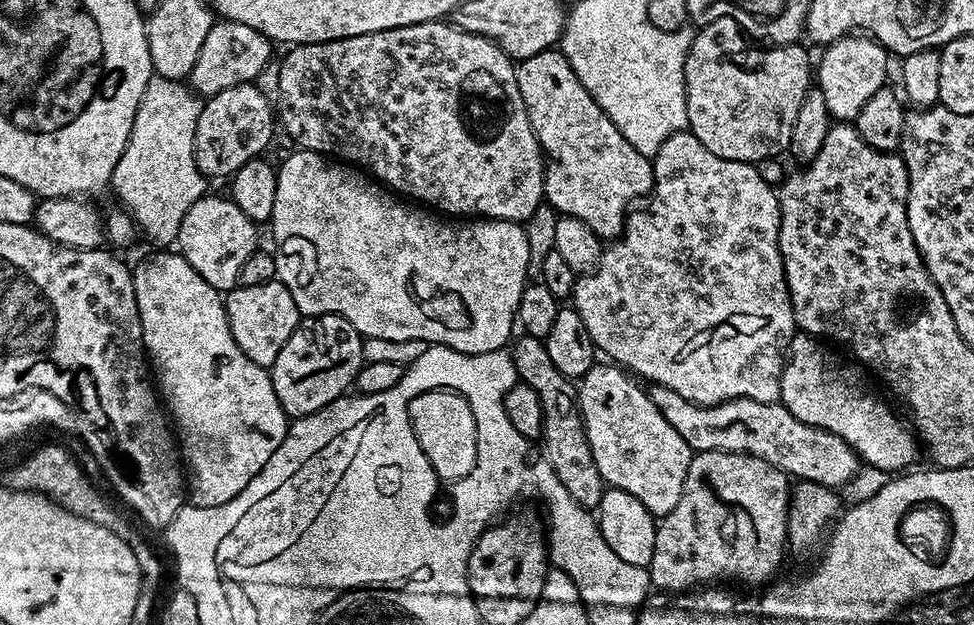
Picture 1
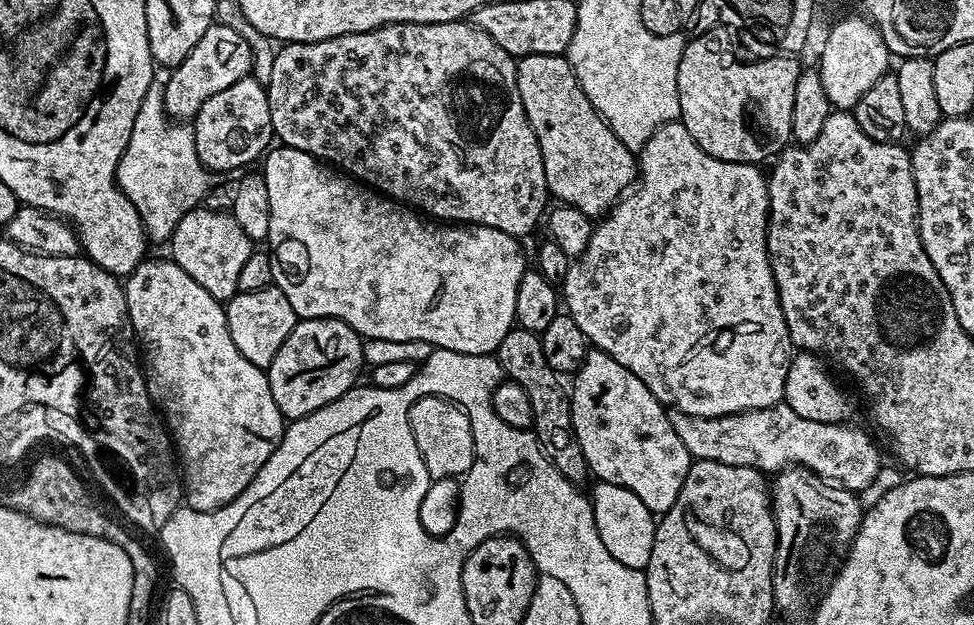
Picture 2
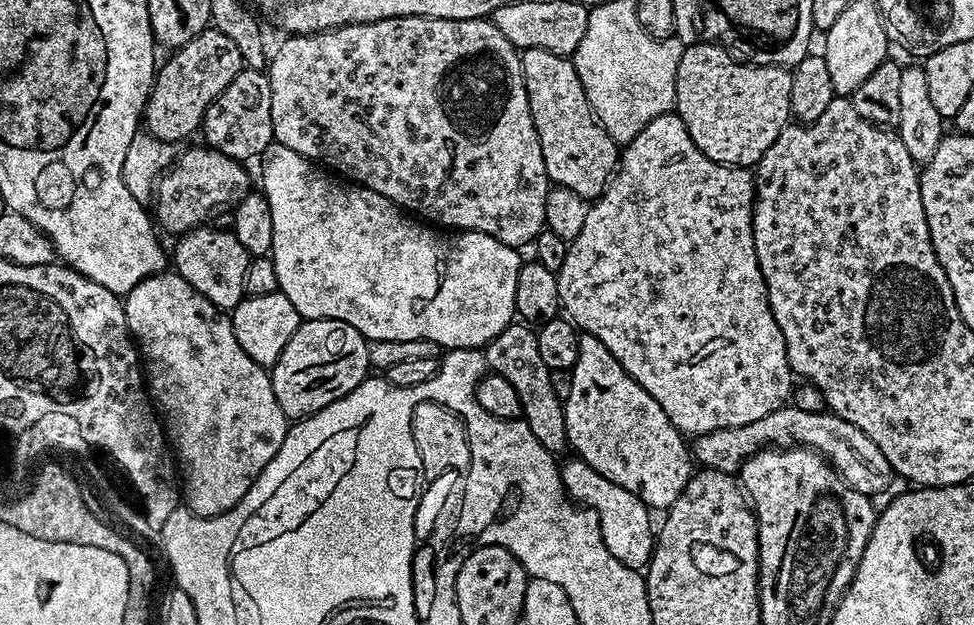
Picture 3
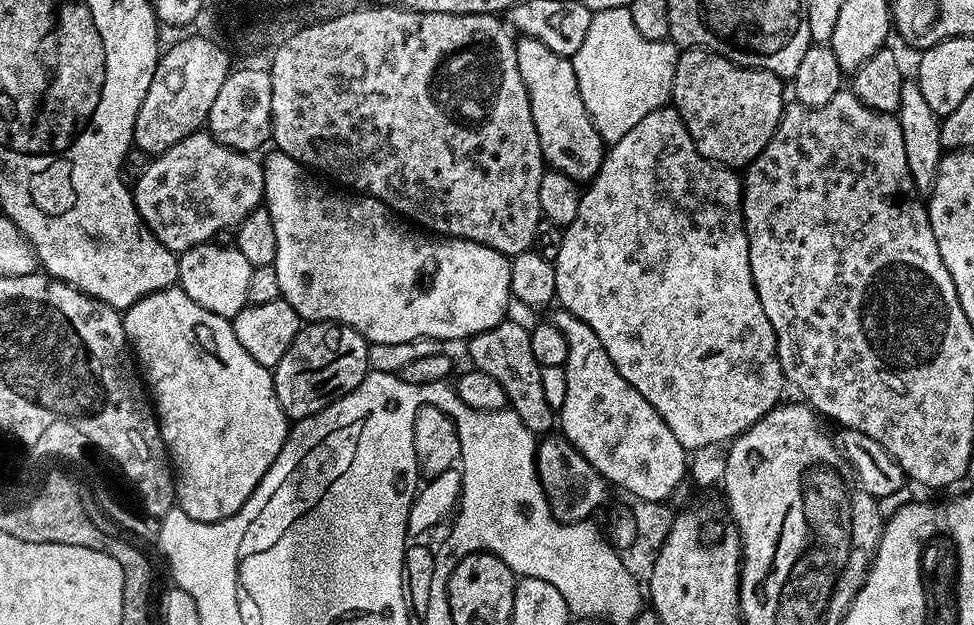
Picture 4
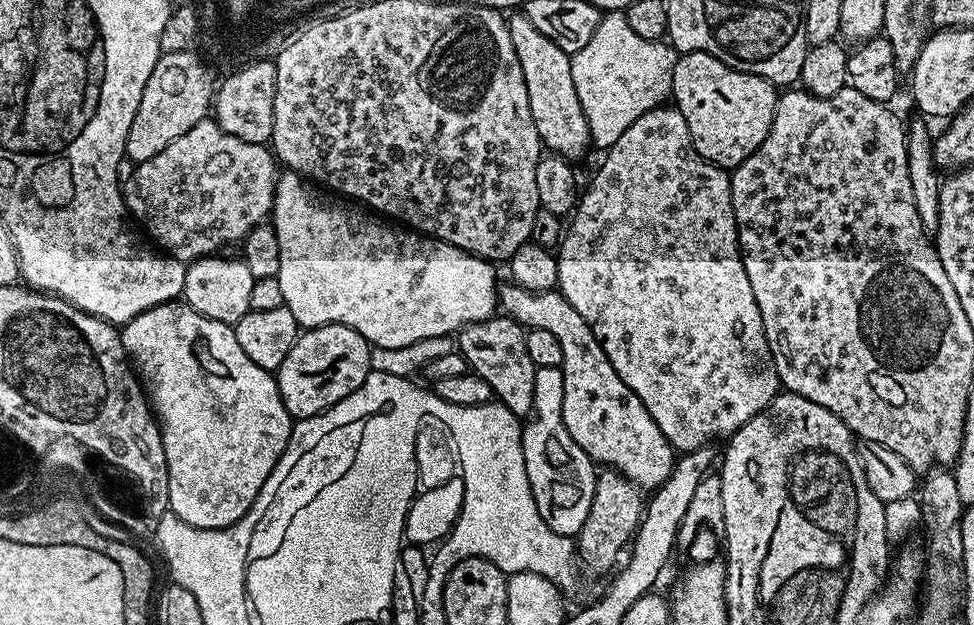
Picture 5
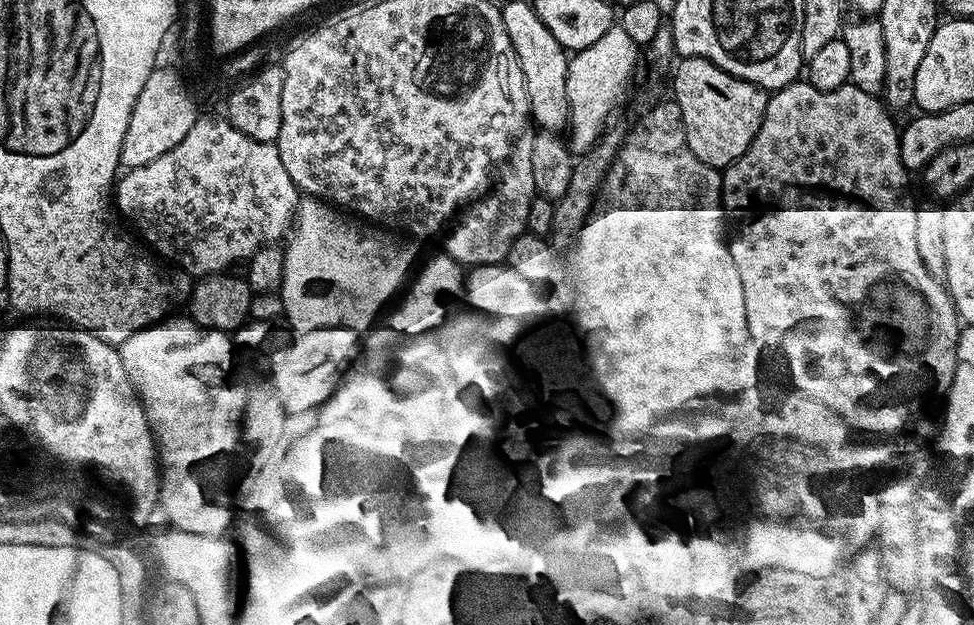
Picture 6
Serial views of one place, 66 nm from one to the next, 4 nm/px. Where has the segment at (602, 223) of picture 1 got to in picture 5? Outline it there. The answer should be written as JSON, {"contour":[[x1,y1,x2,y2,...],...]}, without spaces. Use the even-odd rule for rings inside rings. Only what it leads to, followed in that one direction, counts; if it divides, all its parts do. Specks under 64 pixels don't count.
{"contour":[[522,14,507,17,510,30,510,42,518,54,522,66,522,78,526,82,526,94,530,98,530,114,538,130,543,147,549,153,561,156,563,160,577,162,584,156,584,151,592,144,592,135,582,114,583,104,578,102,578,92,574,90,572,57,563,52,546,34,534,27,534,22]]}

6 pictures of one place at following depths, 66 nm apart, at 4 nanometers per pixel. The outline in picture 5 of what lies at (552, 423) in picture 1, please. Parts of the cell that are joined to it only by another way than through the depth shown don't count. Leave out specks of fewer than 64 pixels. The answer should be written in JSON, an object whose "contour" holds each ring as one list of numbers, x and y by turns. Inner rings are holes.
{"contour":[[497,314,489,320,467,324,458,333,458,351,468,361,469,369,477,376,486,378,486,382,490,382,493,397,499,403,505,404,517,418,531,417,534,408,534,386,536,385,536,367,534,362,530,362,530,353,526,351,524,333,525,329,507,314]]}

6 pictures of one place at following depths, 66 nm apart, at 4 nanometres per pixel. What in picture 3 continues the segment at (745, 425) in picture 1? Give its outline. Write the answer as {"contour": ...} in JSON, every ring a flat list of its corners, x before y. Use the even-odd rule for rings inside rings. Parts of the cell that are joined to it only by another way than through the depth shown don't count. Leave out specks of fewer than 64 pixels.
{"contour":[[785,406,737,428,723,428,695,437,690,444,690,452,697,465,713,468,719,472,735,473,749,456,761,448,773,446,799,446,812,448,820,453,839,476,863,496,872,497,882,490,894,475,890,462,882,455,882,450,872,439,866,438,858,426,835,416,833,412,821,410,807,412,795,406]]}

